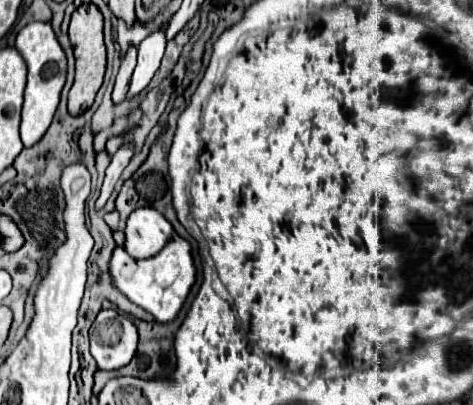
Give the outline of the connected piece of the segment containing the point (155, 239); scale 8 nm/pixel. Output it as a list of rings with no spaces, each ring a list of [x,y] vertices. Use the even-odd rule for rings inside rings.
[[[142,207],[128,217],[124,249],[134,259],[148,259],[160,253],[160,249],[172,239],[172,235],[174,227],[168,219],[164,219],[162,213],[152,207]]]

